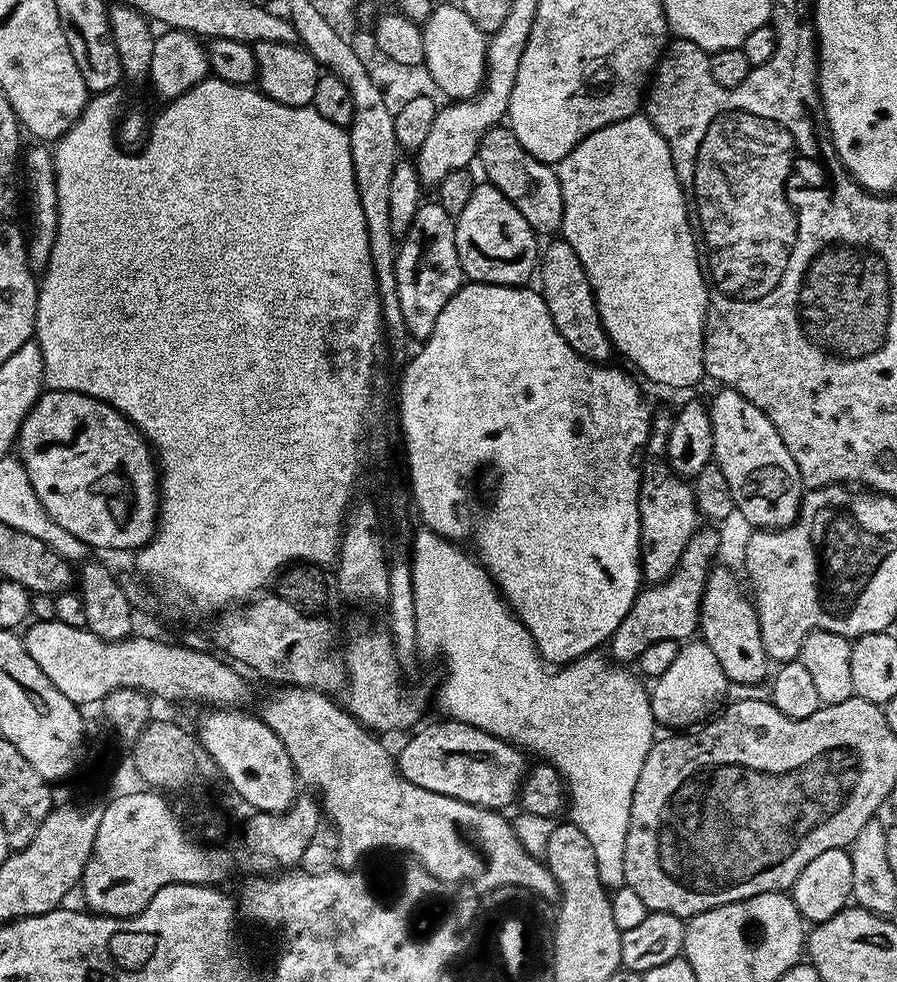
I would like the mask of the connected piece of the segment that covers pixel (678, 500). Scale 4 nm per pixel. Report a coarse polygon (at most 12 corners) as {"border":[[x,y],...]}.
{"border":[[651,417],[640,478],[640,574],[662,583],[702,524]]}

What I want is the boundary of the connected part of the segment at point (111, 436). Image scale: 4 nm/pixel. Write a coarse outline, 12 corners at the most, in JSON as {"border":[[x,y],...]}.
{"border":[[44,390],[18,457],[89,549],[155,534],[153,449],[106,402]]}

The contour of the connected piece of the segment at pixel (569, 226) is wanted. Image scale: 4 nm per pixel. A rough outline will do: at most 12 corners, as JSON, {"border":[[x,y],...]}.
{"border":[[647,115],[554,169],[613,349],[704,376],[708,281]]}

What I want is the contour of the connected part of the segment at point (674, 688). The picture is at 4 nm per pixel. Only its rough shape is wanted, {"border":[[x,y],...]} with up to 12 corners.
{"border":[[702,640],[683,643],[650,690],[668,730],[707,721],[730,682]]}

